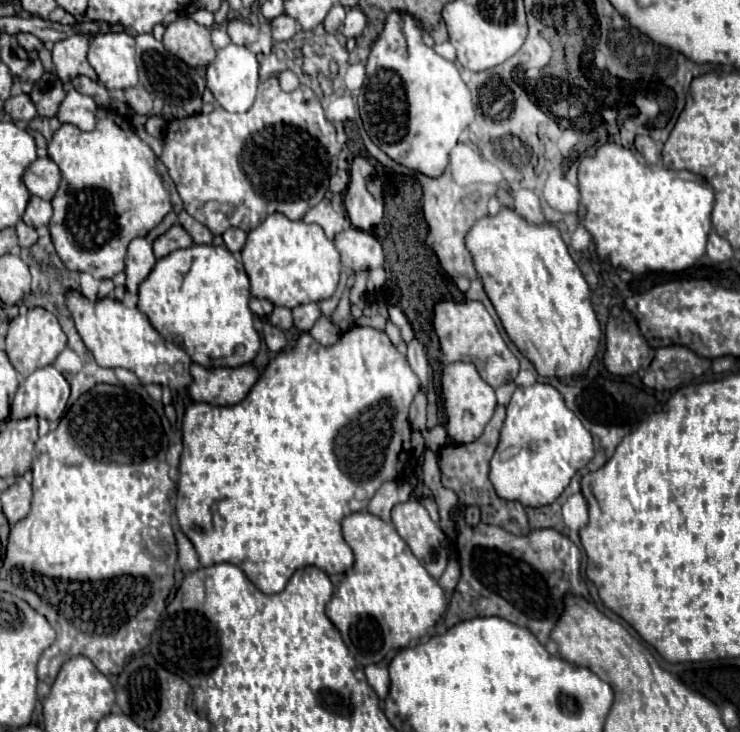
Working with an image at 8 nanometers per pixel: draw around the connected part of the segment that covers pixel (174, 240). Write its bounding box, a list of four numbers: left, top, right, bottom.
[154,225,192,259]

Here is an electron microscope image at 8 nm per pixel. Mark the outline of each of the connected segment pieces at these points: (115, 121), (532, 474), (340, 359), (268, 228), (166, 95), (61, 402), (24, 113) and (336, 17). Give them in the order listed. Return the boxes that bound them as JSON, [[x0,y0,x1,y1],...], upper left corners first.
[[48,109,170,279],[490,383,592,507],[176,325,420,593],[240,213,340,307],[136,33,206,115],[12,365,70,421],[4,95,36,121],[324,3,346,33]]

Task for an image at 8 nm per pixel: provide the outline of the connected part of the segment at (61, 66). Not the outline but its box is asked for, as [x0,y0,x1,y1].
[52,33,96,83]

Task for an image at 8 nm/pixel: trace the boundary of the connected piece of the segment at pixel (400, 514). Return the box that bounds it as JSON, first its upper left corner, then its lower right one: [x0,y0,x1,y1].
[392,499,448,579]

